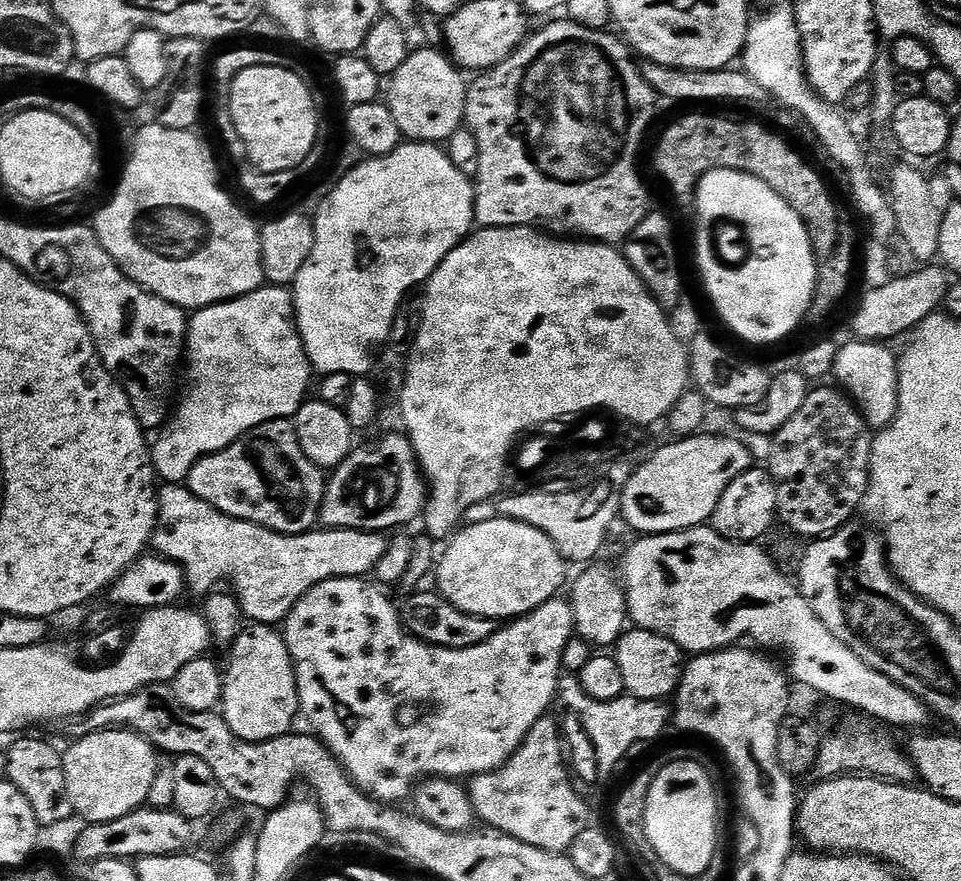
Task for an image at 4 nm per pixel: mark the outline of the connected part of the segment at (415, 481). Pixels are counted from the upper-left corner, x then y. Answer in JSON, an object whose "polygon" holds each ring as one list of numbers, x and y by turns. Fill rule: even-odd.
{"polygon":[[407,435,384,436,373,448,357,447,337,468,331,469,324,489,324,501,320,507,319,523,324,528,349,528,359,532,391,533,391,528,400,528,411,520,419,521,430,495,426,477,412,449]]}

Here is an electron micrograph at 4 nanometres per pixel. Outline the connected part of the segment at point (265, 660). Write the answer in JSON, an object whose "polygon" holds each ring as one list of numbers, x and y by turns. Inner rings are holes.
{"polygon":[[249,623,241,631,231,645,232,657,228,660,228,668,224,672,224,698,222,701,222,715,224,720,234,730,239,740,246,742,262,742,273,740,279,736,287,736,293,731,292,723,300,712,300,699,296,689,296,666,292,662,292,655,283,635,271,624]]}

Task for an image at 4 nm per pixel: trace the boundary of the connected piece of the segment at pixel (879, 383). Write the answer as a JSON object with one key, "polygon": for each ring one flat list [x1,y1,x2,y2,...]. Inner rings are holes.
{"polygon":[[849,339,849,344,841,343,837,350,834,379,841,389,860,409,861,416,873,431,880,431,892,424,897,416,898,382,900,369,898,356,891,352,889,345,874,340]]}

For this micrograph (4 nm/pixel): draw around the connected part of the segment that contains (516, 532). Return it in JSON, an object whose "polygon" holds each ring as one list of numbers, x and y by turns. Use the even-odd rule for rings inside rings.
{"polygon":[[495,518,496,520,480,520,477,524,472,524,461,527,459,531,455,533,447,541,448,549,443,549,442,555,438,560,438,567,434,572,434,580,437,580,438,591,440,595,445,596,446,599,458,610,462,610,466,614,474,614,475,616,481,616,482,618,490,618,491,620,499,620,501,622,511,622,519,617,526,615,527,612,533,612,538,606,542,606,548,600,557,599,560,587,565,584,569,579,568,568,564,556,556,549,554,542,550,542,550,538,546,538,546,534,542,534,542,530,534,530,534,526,526,526,526,522,514,522,513,520,505,520,503,518]]}

